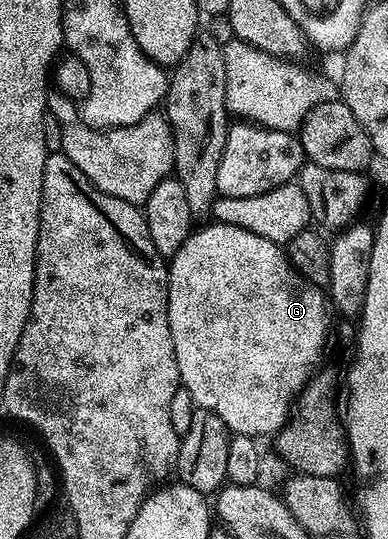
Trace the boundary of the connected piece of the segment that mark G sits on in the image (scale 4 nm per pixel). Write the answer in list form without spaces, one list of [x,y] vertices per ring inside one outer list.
[[[213,221],[212,226],[204,226],[201,228],[193,229],[192,233],[188,235],[187,240],[182,244],[182,248],[178,248],[178,252],[168,262],[168,319],[170,320],[170,336],[174,340],[174,356],[178,360],[178,372],[180,373],[180,384],[183,389],[190,392],[193,403],[199,409],[209,410],[218,415],[223,422],[228,426],[229,431],[233,435],[246,434],[249,436],[261,436],[260,434],[275,435],[279,430],[284,427],[285,422],[288,421],[293,409],[294,403],[300,397],[300,393],[304,391],[304,385],[310,381],[312,375],[316,373],[320,362],[324,358],[324,345],[328,342],[328,314],[330,315],[330,302],[326,297],[325,291],[321,287],[316,286],[312,282],[307,282],[305,278],[300,275],[292,263],[288,260],[288,255],[281,247],[277,246],[275,242],[266,240],[262,236],[254,236],[254,232],[250,232],[246,228],[234,228],[230,224],[222,224],[218,221]]]

